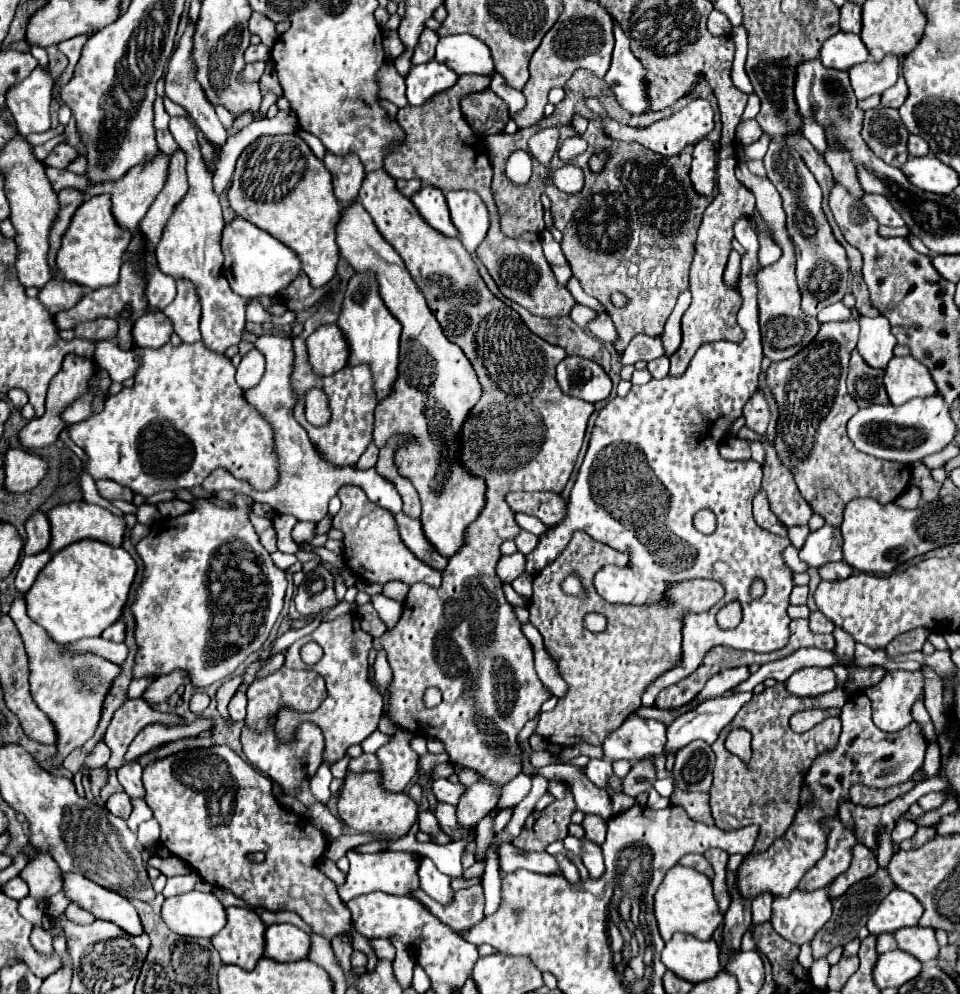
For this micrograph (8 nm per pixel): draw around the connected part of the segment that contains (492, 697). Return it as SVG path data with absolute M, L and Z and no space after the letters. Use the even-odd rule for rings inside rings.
M375 169L365 175L359 191L359 201L373 217L379 233L393 245L401 255L407 271L425 295L429 309L435 313L447 339L463 349L473 369L477 371L481 383L481 399L469 411L459 437L459 463L473 475L481 477L487 485L485 507L479 517L465 529L465 541L459 553L449 559L443 571L443 581L439 589L427 589L423 583L411 585L403 615L393 631L383 633L373 641L373 647L387 651L387 661L393 671L393 681L387 689L389 707L387 719L391 719L399 729L425 739L439 739L445 745L449 763L453 767L473 769L479 781L469 785L459 799L457 817L463 825L475 825L483 819L501 797L503 787L523 771L523 749L519 745L519 731L533 719L541 705L551 699L551 691L541 683L533 663L533 647L521 631L521 623L515 617L513 605L505 599L502 581L495 573L495 563L499 561L499 545L507 539L515 539L521 528L515 521L505 493L511 491L553 491L561 493L571 477L579 449L583 445L583 435L587 429L587 419L593 413L591 403L573 399L565 395L555 381L555 367L567 355L561 347L555 347L541 337L533 335L521 321L521 317L497 299L483 283L471 255L463 249L459 239L447 239L435 233L411 205L411 201L401 195L395 187L395 179L385 173L385 169ZM427 687L439 687L443 701L435 709L423 705L423 693Z

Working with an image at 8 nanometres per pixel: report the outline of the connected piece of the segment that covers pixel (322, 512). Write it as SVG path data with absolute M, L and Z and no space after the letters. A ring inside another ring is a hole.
M261 335L255 341L255 349L261 351L263 357L267 359L267 369L265 369L263 379L255 387L245 391L245 399L251 407L255 407L265 417L265 421L273 429L273 439L275 439L273 451L279 457L279 481L269 491L255 491L247 481L235 479L231 475L231 471L219 467L203 481L203 489L207 493L215 493L215 491L221 491L221 489L231 489L235 493L247 493L255 501L271 505L277 513L293 515L299 521L319 523L327 515L329 499L337 495L337 489L343 487L343 485L357 485L365 491L365 495L373 503L389 509L391 513L399 513L403 503L401 503L401 497L399 497L399 493L397 493L397 489L391 481L385 481L383 477L379 477L375 467L367 469L367 471L361 471L353 465L335 467L333 463L323 459L323 455L311 443L307 431L295 421L295 417L293 417L295 399L291 397L291 385L289 385L289 375L291 375L291 365L293 365L291 339L283 339L283 337L277 337L277 335Z

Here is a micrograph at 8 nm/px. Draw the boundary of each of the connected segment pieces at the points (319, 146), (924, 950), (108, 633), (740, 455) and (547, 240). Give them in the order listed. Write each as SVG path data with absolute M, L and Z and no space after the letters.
M299 129L297 131L299 133L299 137L303 137L303 141L311 147L311 151L319 157L319 159L323 159L323 153L325 153L325 147L323 147L323 143L313 135L313 133L309 133L309 131L305 131L305 129Z
M903 927L891 933L897 941L897 947L905 953L911 953L919 961L933 961L939 953L935 941L935 931L931 927Z
M115 621L111 627L107 627L107 629L103 631L103 639L121 643L121 641L125 639L125 623L123 623L123 621Z
M727 437L727 439L723 439L721 445L719 445L719 453L721 453L721 457L727 459L727 461L749 459L749 457L751 457L749 445L747 445L743 439L737 439L737 437Z
M543 231L541 233L541 243L543 243L543 251L545 251L545 257L551 265L569 265L569 261L565 259L559 243L551 237L549 231Z

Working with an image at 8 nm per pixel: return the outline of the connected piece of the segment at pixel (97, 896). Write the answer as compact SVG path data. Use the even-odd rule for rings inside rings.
M63 873L63 893L71 903L93 913L95 919L111 921L129 935L139 935L143 931L135 907L125 897L95 885L79 873Z

